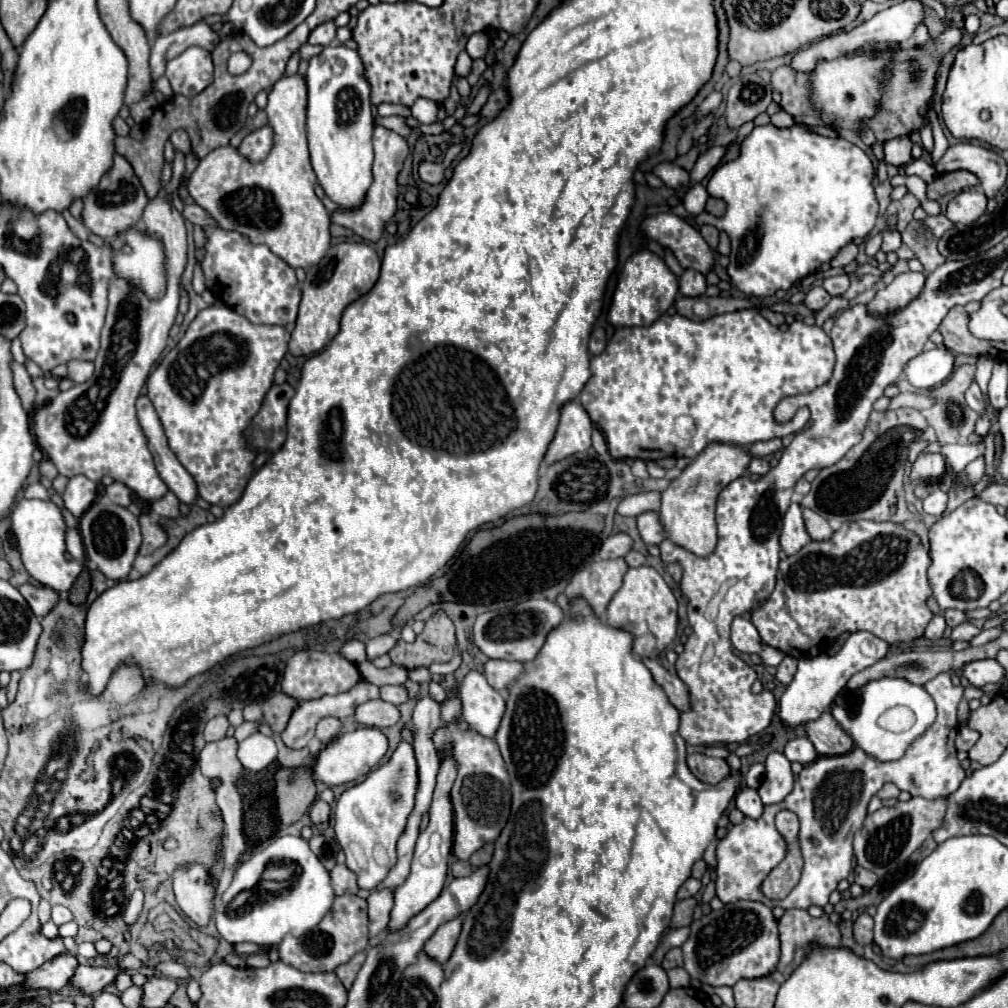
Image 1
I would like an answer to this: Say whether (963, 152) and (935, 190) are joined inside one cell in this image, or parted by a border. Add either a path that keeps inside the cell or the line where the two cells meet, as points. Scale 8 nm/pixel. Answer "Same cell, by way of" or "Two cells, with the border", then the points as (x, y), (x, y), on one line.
Two cells, with the border (939, 174), (947, 174), (947, 172), (954, 172), (957, 170), (966, 170), (967, 172), (972, 172), (979, 179), (979, 188)

